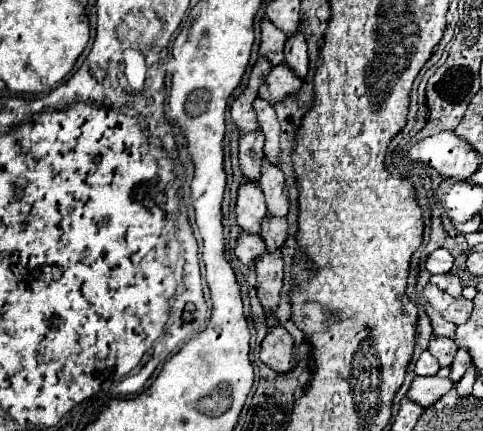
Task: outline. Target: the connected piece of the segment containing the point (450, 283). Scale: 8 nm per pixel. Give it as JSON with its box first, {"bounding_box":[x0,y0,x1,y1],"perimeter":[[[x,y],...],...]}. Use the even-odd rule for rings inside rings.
{"bounding_box":[429,275,461,297],"perimeter":[[[431,275],[429,279],[433,285],[437,285],[439,289],[443,289],[445,293],[449,293],[451,297],[459,297],[461,295],[461,279],[455,275]]]}

